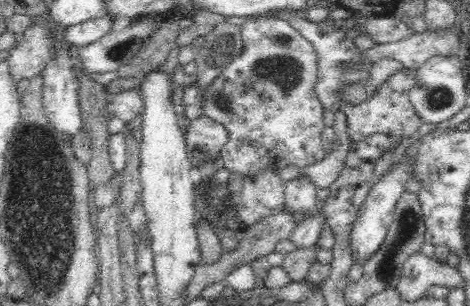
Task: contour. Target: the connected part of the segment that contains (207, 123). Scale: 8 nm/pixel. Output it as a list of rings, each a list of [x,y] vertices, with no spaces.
[[[204,114],[192,120],[184,133],[187,158],[192,168],[218,158],[229,139],[224,125]]]

